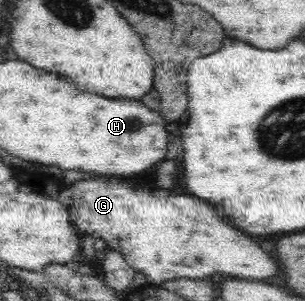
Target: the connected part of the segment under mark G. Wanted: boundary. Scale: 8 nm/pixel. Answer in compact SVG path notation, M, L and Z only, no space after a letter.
M91 179L91 181L77 181L77 183L73 183L71 187L63 189L61 195L59 195L59 199L61 199L61 201L67 201L67 211L69 211L71 223L73 223L79 231L93 235L98 242L102 242L102 247L114 249L115 251L119 251L119 253L123 253L123 255L125 255L125 261L133 267L133 269L137 269L137 271L144 273L154 285L164 281L181 278L207 278L212 273L225 273L225 275L233 275L233 277L265 281L265 279L271 279L271 277L275 277L275 275L279 273L279 267L275 265L275 261L269 257L267 251L261 249L261 247L259 247L259 245L257 245L249 235L245 235L243 231L239 231L239 229L227 225L227 223L225 223L225 221L223 221L223 219L221 219L221 217L219 217L219 215L217 215L217 213L215 213L207 203L205 203L205 201L201 201L201 199L197 199L197 197L175 195L175 193L171 193L171 191L163 191L163 189L155 189L155 195L151 195L151 193L145 193L145 191L137 191L137 189L133 189L131 185L119 183L119 181L115 181L115 179Z

